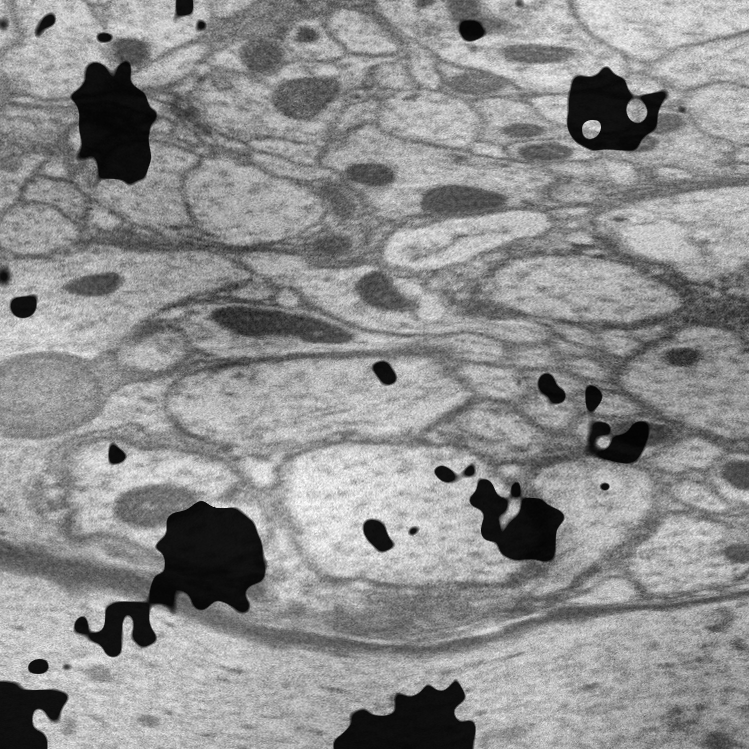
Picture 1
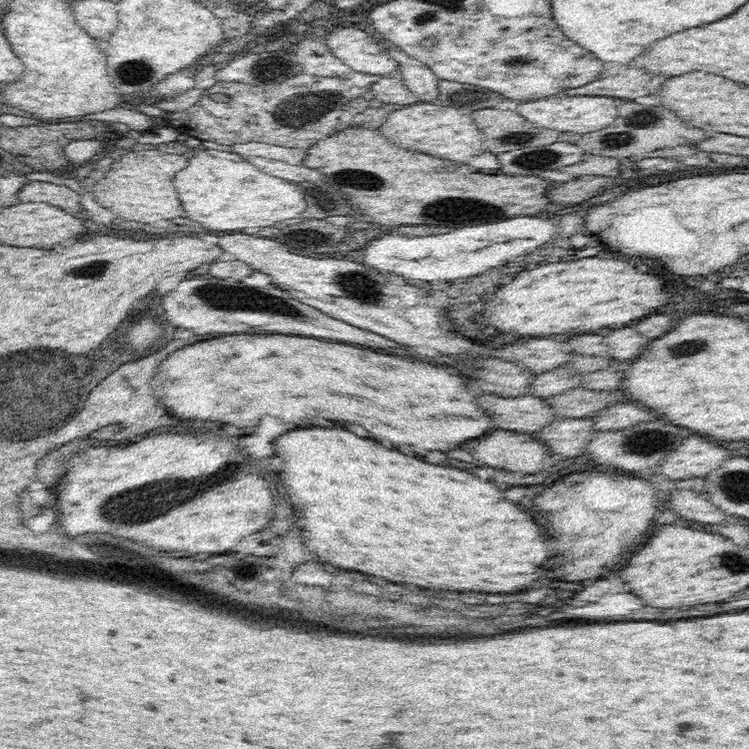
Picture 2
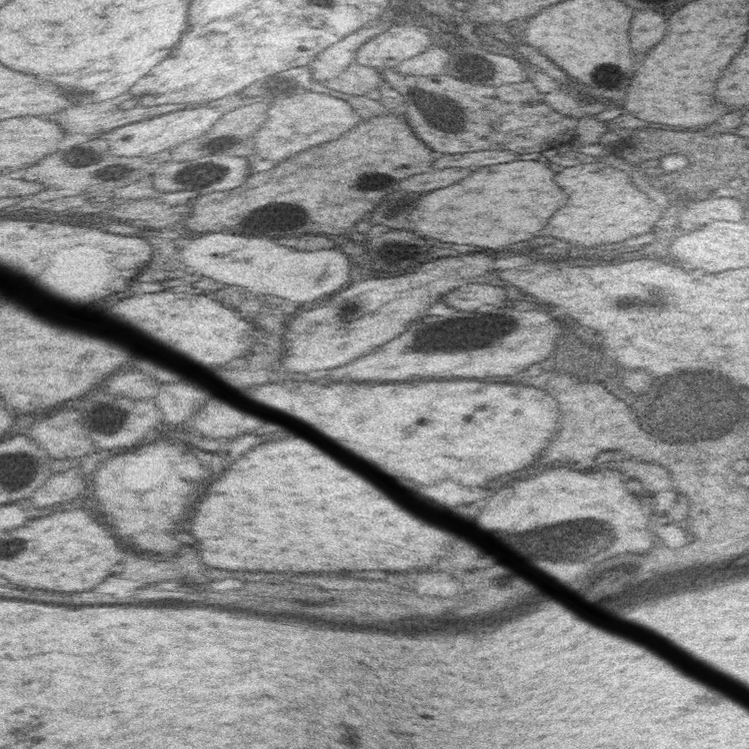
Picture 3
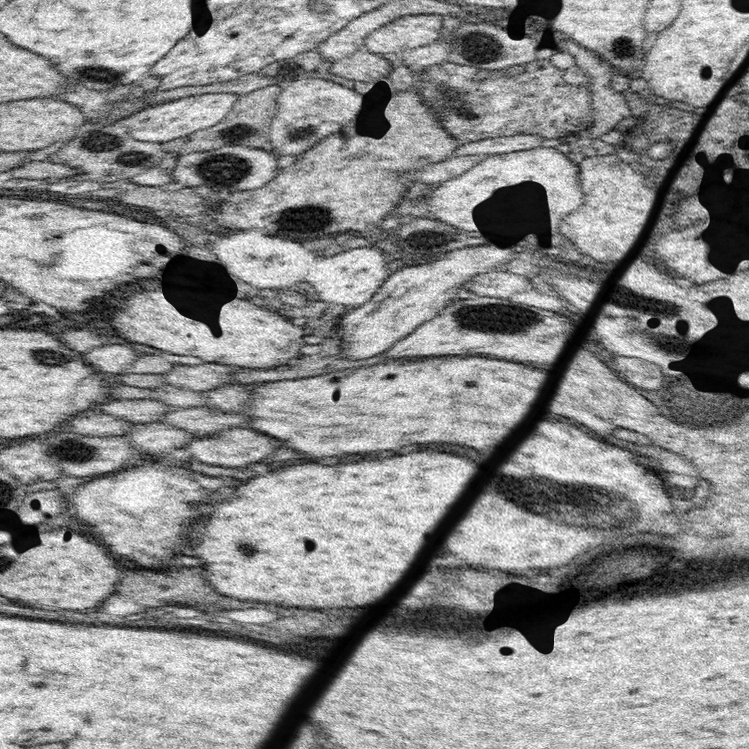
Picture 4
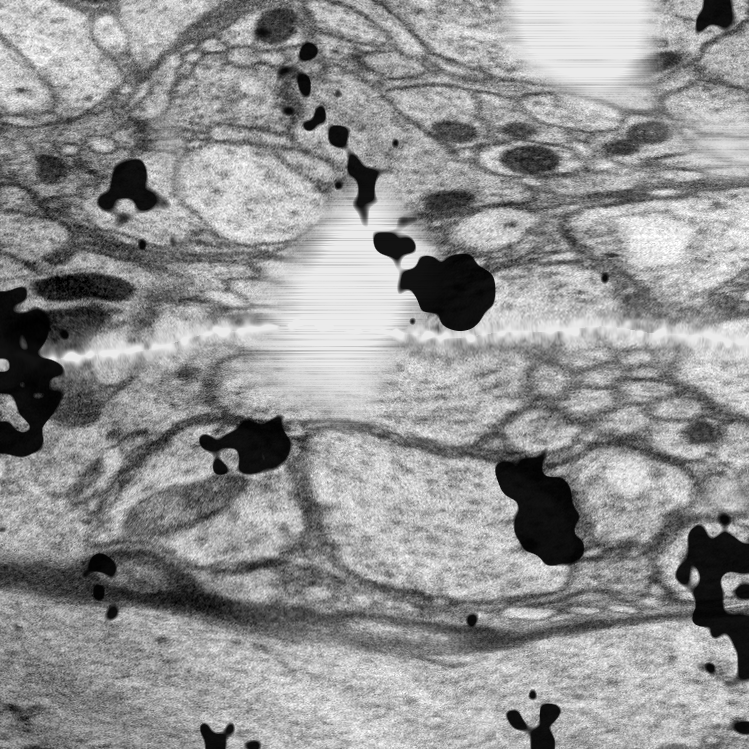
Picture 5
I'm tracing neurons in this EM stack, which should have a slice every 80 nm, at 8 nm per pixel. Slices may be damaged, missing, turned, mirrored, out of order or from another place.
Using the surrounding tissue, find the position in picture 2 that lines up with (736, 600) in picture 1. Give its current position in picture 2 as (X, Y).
(735, 613)

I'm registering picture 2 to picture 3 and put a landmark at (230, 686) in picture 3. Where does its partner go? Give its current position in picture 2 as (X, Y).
(517, 708)

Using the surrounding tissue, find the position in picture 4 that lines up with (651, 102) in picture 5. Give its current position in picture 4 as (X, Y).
(98, 113)

